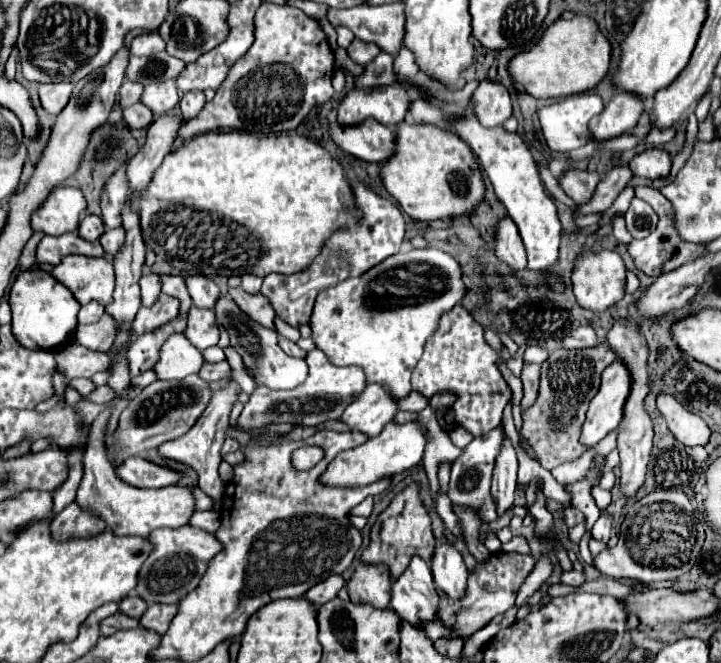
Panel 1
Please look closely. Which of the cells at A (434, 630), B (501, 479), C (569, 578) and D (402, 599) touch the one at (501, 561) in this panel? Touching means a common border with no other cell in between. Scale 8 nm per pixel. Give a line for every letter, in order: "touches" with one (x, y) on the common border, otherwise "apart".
A: touches (445, 628)
B: apart
C: apart
D: touches (437, 605)

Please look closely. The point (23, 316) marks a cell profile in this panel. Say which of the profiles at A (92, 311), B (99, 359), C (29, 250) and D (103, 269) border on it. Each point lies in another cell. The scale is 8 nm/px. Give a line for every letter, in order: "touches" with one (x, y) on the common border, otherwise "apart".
A: touches (78, 314)
B: touches (62, 344)
C: touches (30, 268)
D: touches (66, 287)

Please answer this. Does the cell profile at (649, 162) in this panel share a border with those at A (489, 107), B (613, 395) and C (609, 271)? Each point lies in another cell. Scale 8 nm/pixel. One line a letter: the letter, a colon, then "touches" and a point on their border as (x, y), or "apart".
A: apart
B: apart
C: apart

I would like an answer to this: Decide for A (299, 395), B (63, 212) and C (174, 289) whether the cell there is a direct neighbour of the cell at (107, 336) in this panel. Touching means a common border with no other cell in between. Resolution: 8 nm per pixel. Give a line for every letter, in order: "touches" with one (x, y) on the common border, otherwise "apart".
A: apart
B: apart
C: apart

